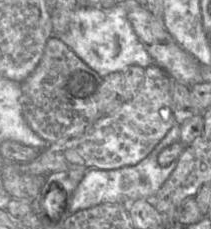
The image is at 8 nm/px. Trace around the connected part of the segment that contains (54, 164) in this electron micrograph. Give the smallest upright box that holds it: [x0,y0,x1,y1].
[18,64,175,175]

